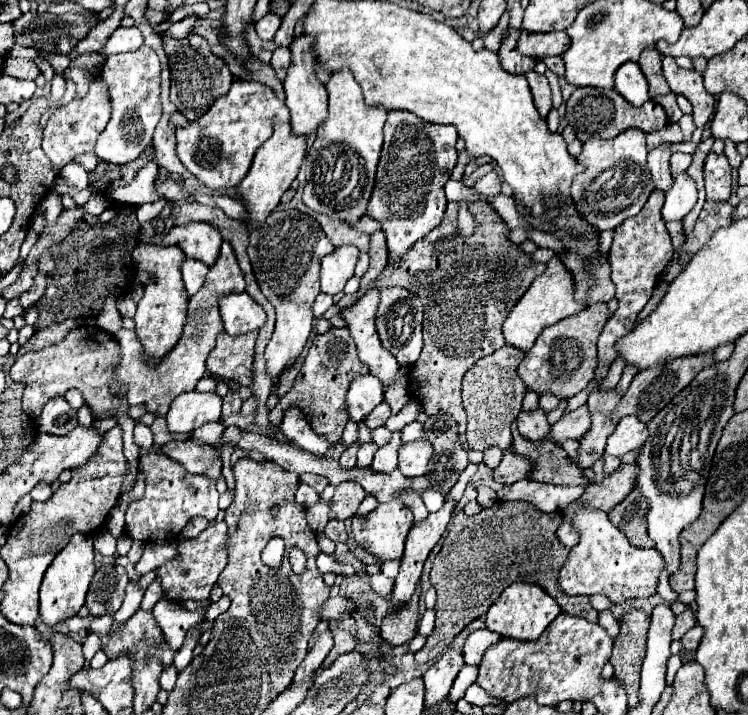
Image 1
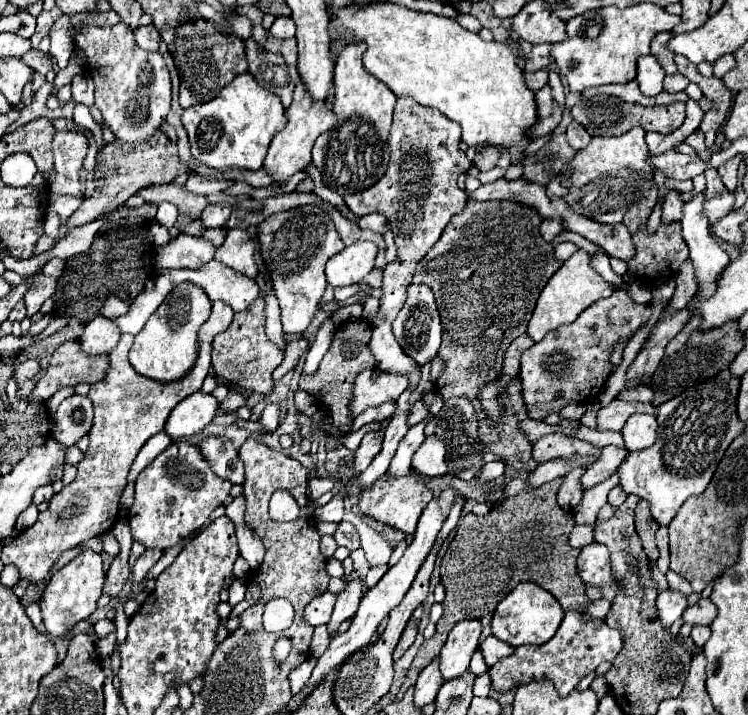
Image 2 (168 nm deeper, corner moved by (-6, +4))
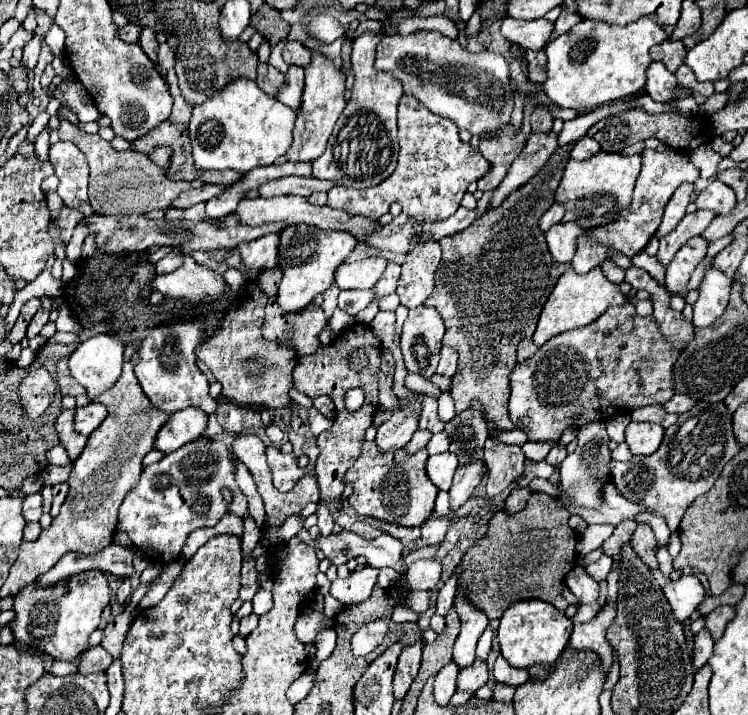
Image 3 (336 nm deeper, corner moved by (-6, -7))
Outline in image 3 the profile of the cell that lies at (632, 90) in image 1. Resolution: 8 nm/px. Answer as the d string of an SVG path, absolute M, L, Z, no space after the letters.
M652 63L648 67L648 81L646 81L646 93L658 101L658 103L670 103L674 101L676 89L678 89L678 81L674 77L674 73L670 73L666 69L664 63Z

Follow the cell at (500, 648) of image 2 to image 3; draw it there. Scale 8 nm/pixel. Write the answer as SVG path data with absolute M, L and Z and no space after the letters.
M498 657L496 665L494 665L494 679L498 683L518 687L518 685L522 685L522 683L526 683L530 679L530 673L528 673L528 669L514 669L514 667L510 667L506 663L504 657Z

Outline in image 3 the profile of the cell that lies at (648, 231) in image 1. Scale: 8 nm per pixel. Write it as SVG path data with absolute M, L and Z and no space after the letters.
M692 237L686 245L680 247L670 267L666 267L666 287L674 295L684 295L688 291L688 281L696 265L704 259L708 241L702 237Z

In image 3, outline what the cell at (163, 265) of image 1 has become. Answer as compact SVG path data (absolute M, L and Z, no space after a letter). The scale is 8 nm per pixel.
M176 321L170 325L156 327L148 333L148 337L142 341L138 349L140 363L134 367L134 373L154 407L168 413L186 407L198 407L206 415L216 411L216 399L212 399L208 393L208 379L198 369L194 357L196 347L204 341L206 331L202 327L202 321Z

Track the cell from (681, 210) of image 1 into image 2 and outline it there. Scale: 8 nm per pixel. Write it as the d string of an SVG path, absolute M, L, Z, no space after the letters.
M704 192L694 194L682 206L682 238L690 248L690 260L696 268L696 280L702 286L702 296L710 296L714 276L728 264L728 254L708 234L708 220L704 214Z

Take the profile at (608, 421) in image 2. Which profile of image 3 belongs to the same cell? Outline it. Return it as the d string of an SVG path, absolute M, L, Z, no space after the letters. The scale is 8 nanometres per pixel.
M648 405L638 411L632 411L632 421L650 421L660 423L664 429L674 425L678 419L678 413L668 413L662 405Z

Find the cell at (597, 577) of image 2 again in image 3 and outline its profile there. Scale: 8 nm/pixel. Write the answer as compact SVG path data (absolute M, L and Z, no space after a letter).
M602 555L598 561L586 565L584 569L586 569L586 573L588 573L590 577L594 577L596 581L602 581L602 579L606 579L610 567L612 567L612 559L610 559L608 555Z

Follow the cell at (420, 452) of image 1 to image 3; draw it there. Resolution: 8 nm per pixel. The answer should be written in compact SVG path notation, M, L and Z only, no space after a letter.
M442 453L442 455L430 455L428 463L426 463L426 471L430 481L442 489L448 491L452 485L452 477L454 471L458 467L458 457L454 453Z

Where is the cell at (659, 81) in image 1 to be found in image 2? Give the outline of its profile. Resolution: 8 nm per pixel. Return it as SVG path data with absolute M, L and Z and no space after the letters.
M660 32L654 36L652 40L652 56L658 60L658 64L664 68L666 74L674 74L676 72L676 64L674 64L674 54L666 48L668 40L672 38L670 32Z

